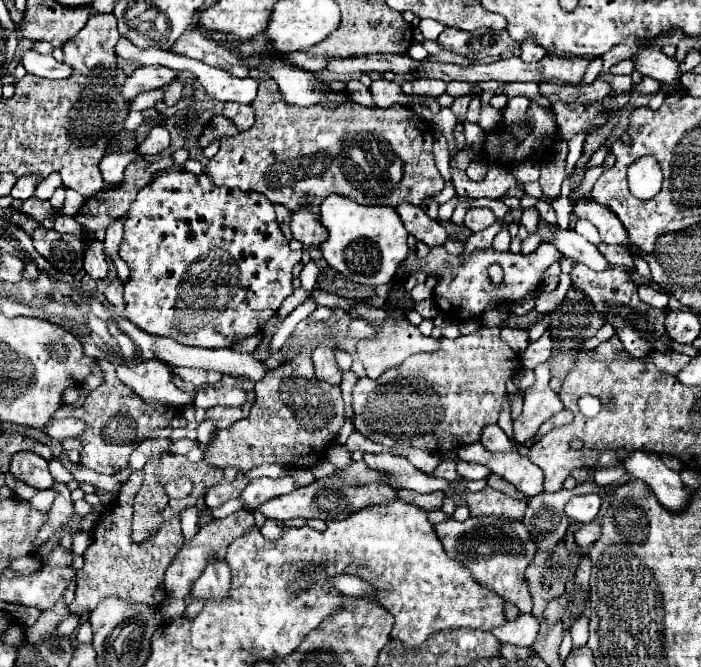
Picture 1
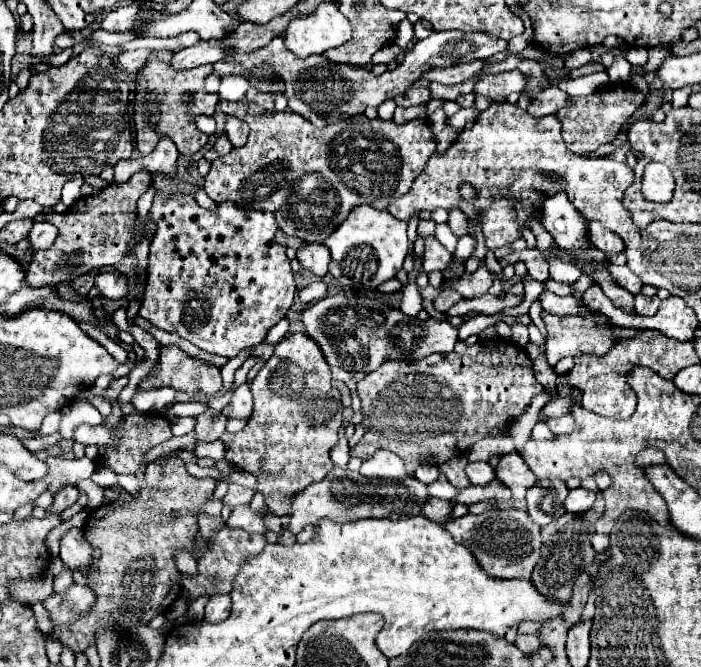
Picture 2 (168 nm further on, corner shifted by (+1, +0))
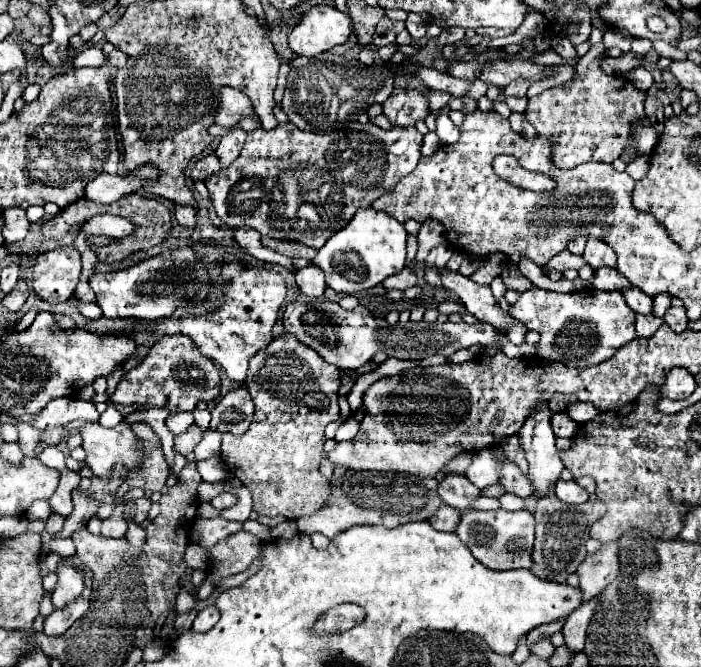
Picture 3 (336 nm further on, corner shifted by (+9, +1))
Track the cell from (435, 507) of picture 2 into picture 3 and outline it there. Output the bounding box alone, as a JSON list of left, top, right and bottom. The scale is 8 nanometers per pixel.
[430,505,460,531]

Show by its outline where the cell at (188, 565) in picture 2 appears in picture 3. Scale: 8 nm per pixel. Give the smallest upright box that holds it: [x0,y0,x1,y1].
[174,589,196,615]

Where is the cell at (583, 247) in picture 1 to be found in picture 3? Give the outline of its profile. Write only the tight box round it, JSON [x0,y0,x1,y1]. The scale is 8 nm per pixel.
[622,287,654,315]

